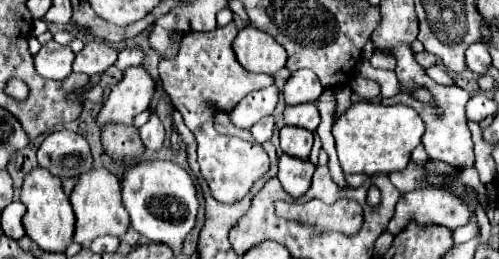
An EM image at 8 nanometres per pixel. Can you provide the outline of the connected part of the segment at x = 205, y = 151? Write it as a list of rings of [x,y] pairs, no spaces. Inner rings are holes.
[[[234,22],[218,26],[210,32],[186,34],[180,42],[180,50],[174,58],[160,60],[160,80],[164,92],[170,96],[174,108],[182,114],[186,126],[198,140],[198,164],[204,180],[208,182],[212,196],[218,202],[234,204],[242,200],[252,184],[268,172],[268,154],[260,144],[242,142],[234,136],[220,136],[214,130],[214,110],[234,108],[246,94],[272,86],[274,78],[268,74],[254,74],[244,70],[234,58],[230,42],[234,42],[238,28]],[[214,104],[214,106],[208,106]]]

